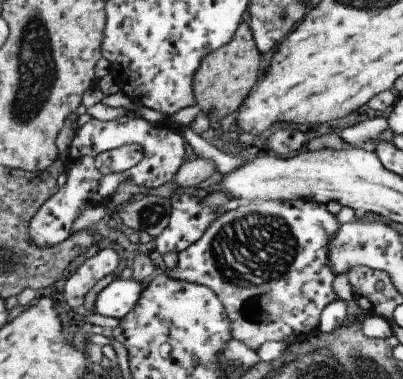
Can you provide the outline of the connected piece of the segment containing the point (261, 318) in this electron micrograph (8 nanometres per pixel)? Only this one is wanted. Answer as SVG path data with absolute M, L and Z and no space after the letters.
M295 199L290 202L282 200L264 200L261 202L250 202L249 205L239 206L237 209L220 214L211 226L203 231L202 237L190 247L178 253L178 261L173 268L170 268L167 276L173 280L185 281L209 287L219 297L225 309L225 314L230 322L230 333L232 338L243 341L248 347L256 350L264 342L286 342L288 345L294 341L307 338L308 335L318 330L320 313L328 303L338 299L334 294L332 282L336 274L331 270L328 263L327 243L333 233L341 226L336 216L328 212L326 204L319 204L312 200Z

